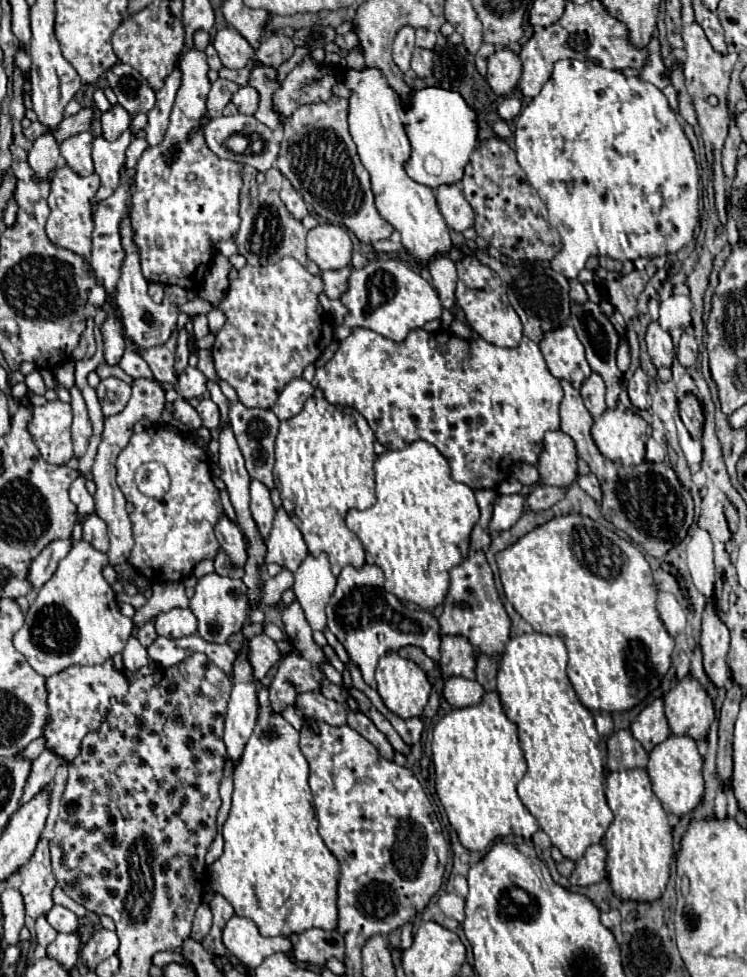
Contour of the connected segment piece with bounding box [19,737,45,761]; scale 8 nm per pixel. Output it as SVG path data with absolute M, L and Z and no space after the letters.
M35 739L33 743L29 743L23 751L19 751L19 755L23 757L23 759L27 759L27 761L33 761L37 755L41 755L43 753L43 749L45 749L45 739Z

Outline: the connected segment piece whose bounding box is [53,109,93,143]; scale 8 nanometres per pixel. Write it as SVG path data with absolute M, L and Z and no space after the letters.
M81 109L77 115L73 117L65 117L59 127L53 131L53 137L57 143L63 143L65 139L69 137L75 137L83 131L87 131L91 127L91 117L93 117L93 111L91 109Z

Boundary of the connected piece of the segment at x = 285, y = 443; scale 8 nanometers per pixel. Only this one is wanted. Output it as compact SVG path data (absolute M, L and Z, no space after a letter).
M309 397L299 415L281 423L275 441L273 473L283 509L303 533L309 555L325 553L329 557L335 577L347 565L355 569L365 565L365 549L357 535L347 529L345 515L349 509L369 509L375 505L373 463L377 455L373 443L375 435L357 411L335 407L323 397Z

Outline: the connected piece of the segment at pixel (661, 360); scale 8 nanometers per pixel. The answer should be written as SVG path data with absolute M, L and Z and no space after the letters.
M653 321L647 329L647 353L651 355L651 361L655 367L667 365L671 367L673 357L675 357L675 349L673 349L673 341L669 331L665 331L657 321Z

